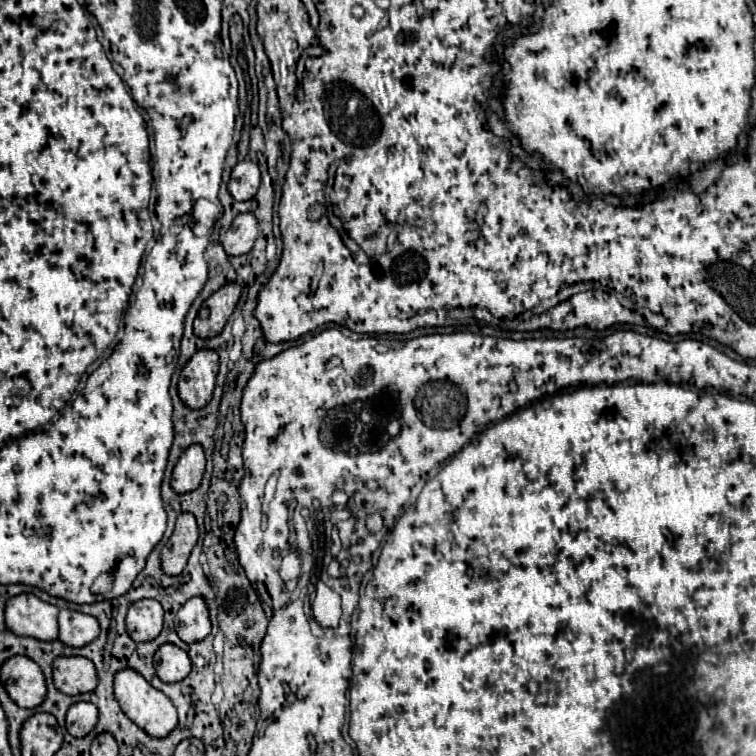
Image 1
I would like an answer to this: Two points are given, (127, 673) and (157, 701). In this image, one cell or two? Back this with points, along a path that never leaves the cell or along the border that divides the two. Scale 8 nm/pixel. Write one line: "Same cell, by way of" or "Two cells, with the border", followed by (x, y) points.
Same cell, by way of (144, 708)

